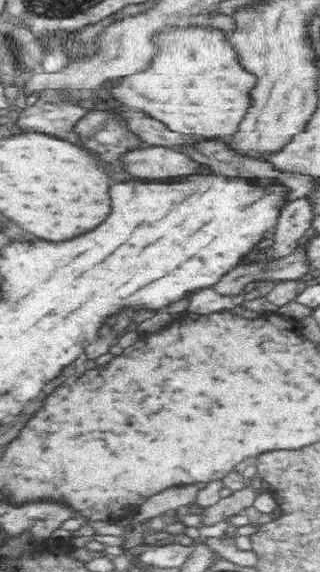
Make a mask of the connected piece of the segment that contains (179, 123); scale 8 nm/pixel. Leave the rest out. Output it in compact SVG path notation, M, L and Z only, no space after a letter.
M200 25L188 27L171 26L154 35L156 55L149 66L135 74L121 78L111 94L129 109L146 111L150 117L168 125L170 131L186 135L224 137L238 131L238 123L248 113L250 89L256 85L256 75L240 67L239 55L229 39L229 33Z

